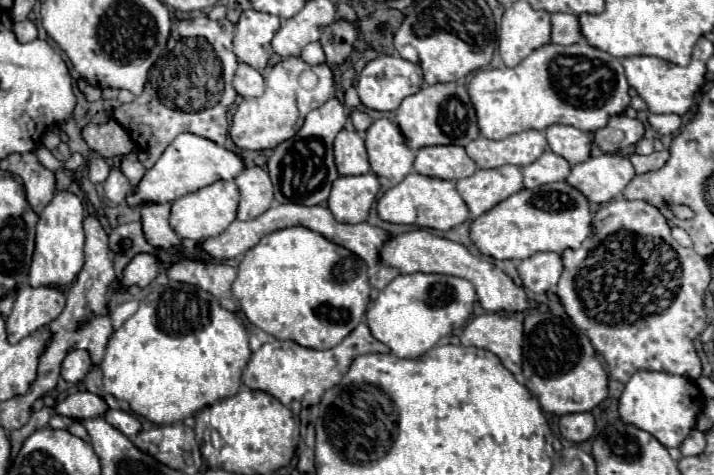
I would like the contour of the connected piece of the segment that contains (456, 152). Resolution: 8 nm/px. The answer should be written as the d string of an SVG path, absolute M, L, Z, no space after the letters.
M439 145L439 147L419 149L413 169L419 175L437 177L445 181L471 177L477 171L473 159L469 159L465 149L457 145Z

